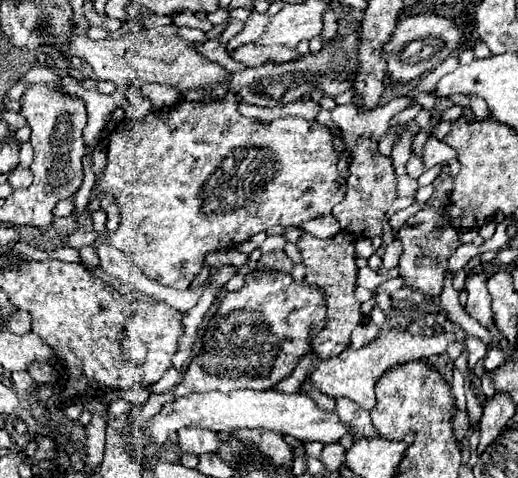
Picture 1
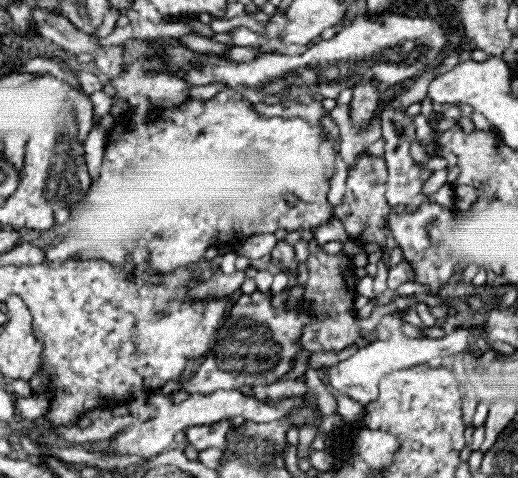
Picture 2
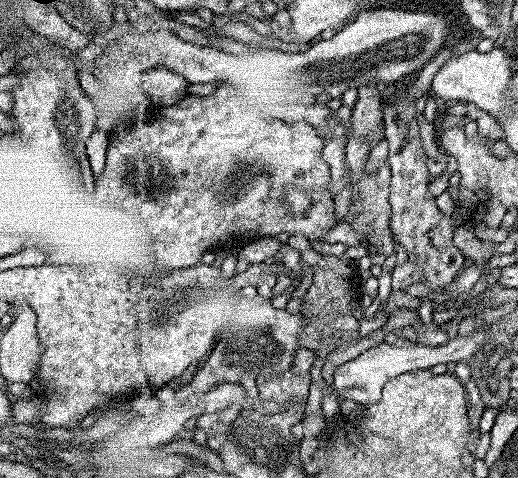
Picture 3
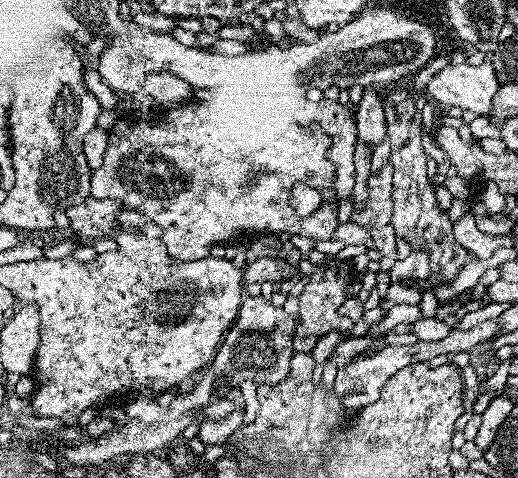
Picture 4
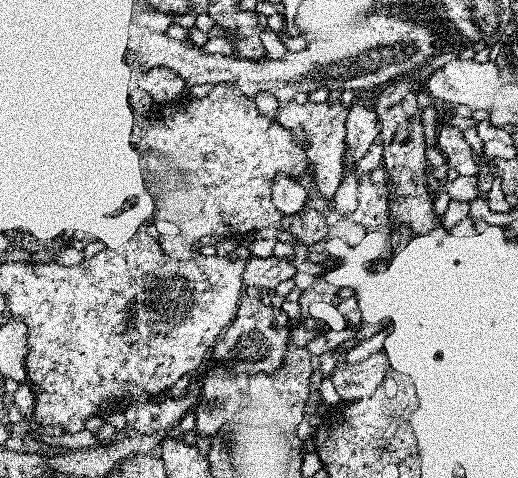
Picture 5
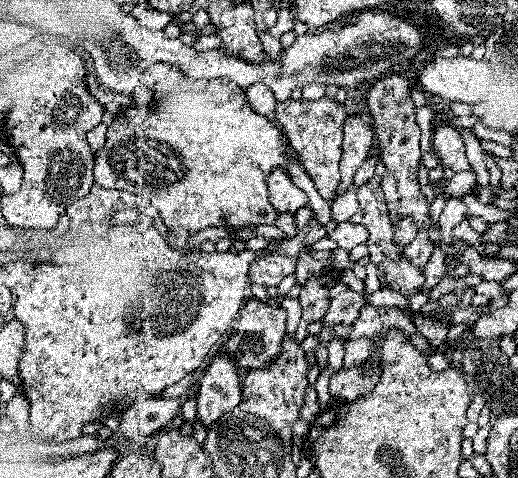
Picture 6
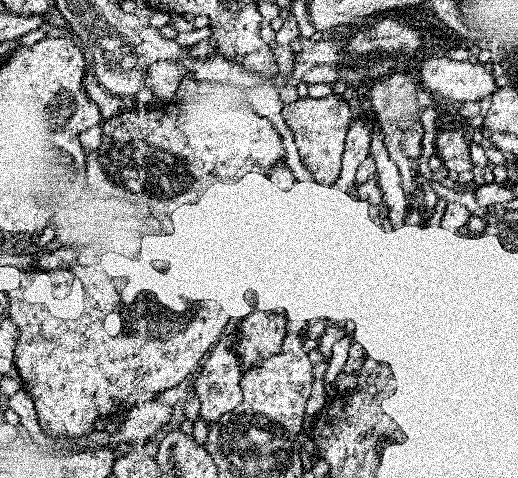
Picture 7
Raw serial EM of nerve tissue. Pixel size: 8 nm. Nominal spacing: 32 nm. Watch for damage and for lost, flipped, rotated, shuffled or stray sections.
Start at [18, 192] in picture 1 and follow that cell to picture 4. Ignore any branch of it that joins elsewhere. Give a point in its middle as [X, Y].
[51, 110]

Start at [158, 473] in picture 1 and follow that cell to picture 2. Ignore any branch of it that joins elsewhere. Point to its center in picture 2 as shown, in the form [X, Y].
[165, 477]

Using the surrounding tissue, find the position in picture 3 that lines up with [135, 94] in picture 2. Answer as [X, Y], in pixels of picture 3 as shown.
[134, 93]

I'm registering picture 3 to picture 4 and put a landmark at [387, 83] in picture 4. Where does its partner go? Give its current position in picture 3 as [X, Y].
[386, 83]

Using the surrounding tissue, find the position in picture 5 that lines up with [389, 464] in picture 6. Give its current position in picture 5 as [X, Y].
[388, 458]

